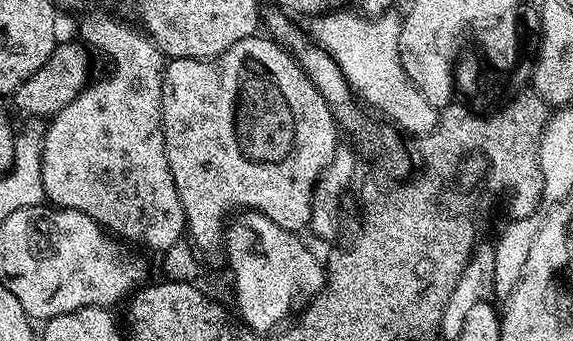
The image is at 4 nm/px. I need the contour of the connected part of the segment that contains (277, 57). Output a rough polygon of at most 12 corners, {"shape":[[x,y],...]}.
{"shape":[[269,36],[162,72],[199,251],[310,226],[340,127]]}

